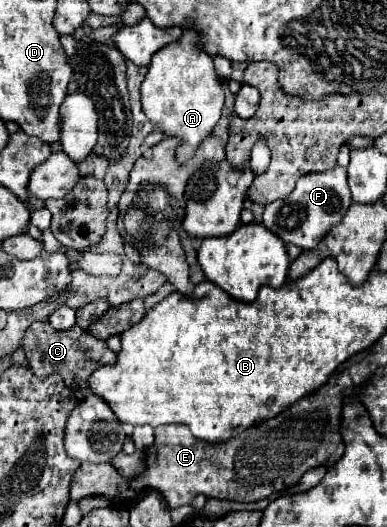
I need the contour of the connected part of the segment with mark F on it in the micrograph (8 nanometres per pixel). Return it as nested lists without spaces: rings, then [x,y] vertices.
[[[343,167],[327,169],[319,173],[307,173],[301,177],[287,199],[269,203],[263,211],[263,225],[275,233],[283,243],[293,243],[301,249],[315,249],[323,235],[337,225],[351,205],[351,193],[347,185],[347,171]]]

